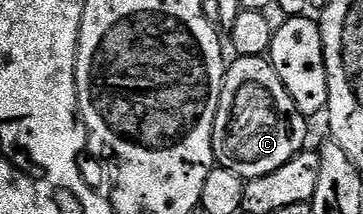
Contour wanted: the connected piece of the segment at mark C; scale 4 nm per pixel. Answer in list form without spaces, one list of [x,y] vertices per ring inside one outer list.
[[[241,55],[233,60],[224,73],[224,88],[214,121],[212,144],[217,164],[230,169],[230,173],[238,173],[247,181],[266,177],[266,173],[274,173],[274,169],[282,169],[286,161],[290,161],[305,150],[307,143],[304,142],[308,139],[309,120],[298,109],[298,105],[294,105],[290,93],[286,93],[286,85],[282,85],[278,73],[267,58]]]

